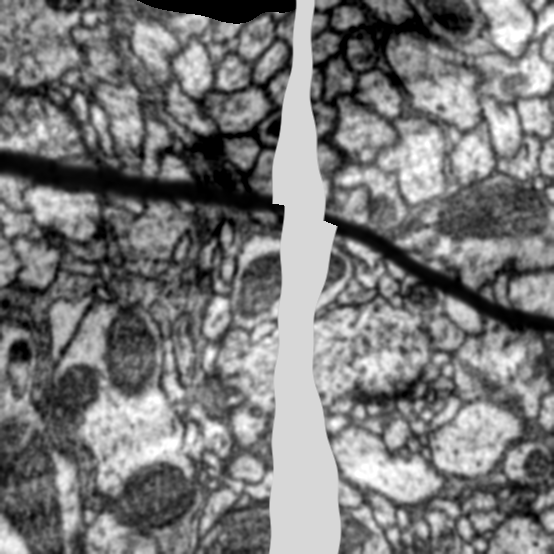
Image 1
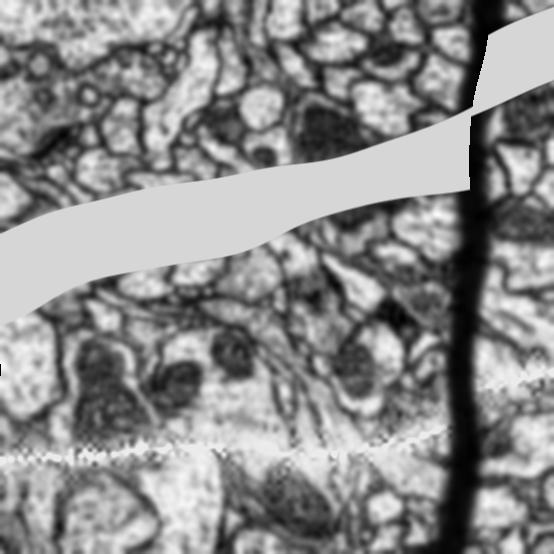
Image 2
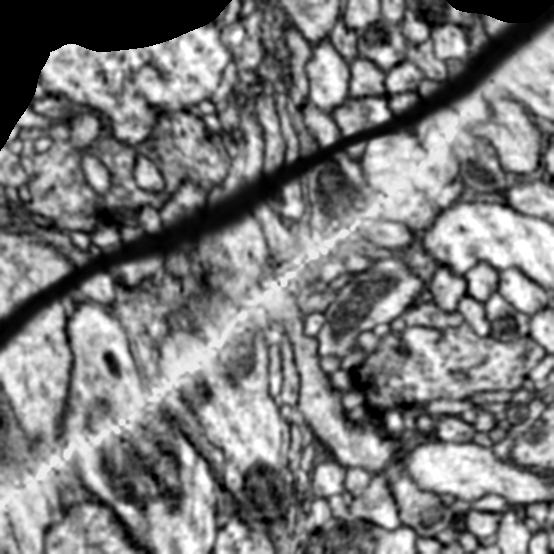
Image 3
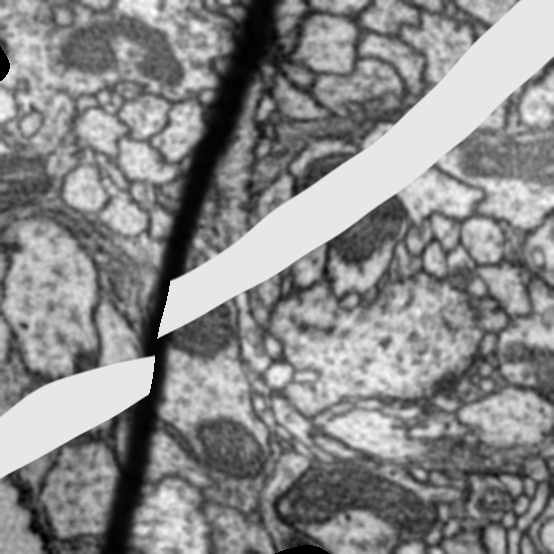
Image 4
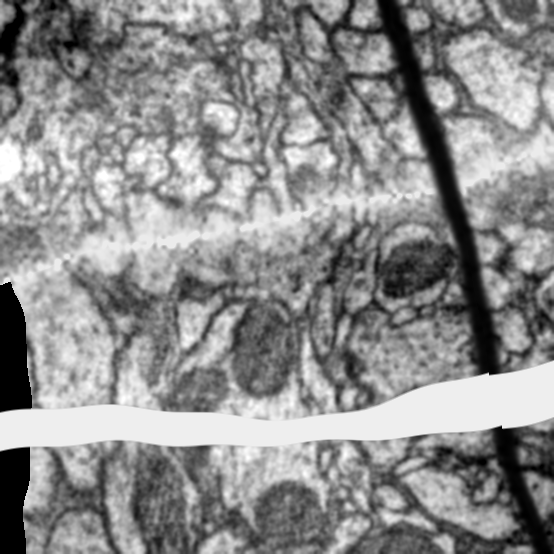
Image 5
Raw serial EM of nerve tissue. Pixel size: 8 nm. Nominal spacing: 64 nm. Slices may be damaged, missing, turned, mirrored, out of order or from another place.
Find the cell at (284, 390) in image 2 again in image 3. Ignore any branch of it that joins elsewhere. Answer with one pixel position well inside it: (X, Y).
(275, 368)

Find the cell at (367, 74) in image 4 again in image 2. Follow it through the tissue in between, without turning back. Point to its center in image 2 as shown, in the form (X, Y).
(438, 226)

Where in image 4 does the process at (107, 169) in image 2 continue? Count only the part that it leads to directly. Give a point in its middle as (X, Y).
(96, 129)

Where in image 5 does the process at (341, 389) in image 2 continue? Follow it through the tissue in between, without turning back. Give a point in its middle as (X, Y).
(415, 265)

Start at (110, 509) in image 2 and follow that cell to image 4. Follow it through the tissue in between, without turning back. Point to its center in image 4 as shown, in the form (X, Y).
(86, 494)

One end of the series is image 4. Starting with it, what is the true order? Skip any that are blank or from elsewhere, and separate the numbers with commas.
4, 5, 1, 3, 2

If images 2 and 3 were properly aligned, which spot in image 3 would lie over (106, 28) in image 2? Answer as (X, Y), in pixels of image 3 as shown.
(151, 92)

